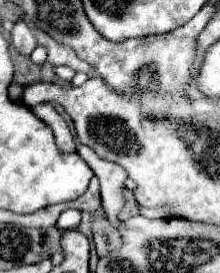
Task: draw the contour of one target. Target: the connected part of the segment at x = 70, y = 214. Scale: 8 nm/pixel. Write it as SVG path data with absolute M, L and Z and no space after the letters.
M64 210L64 212L60 214L58 222L56 222L56 226L62 228L62 230L72 230L72 228L76 228L78 224L80 224L80 212L78 212L78 210Z

